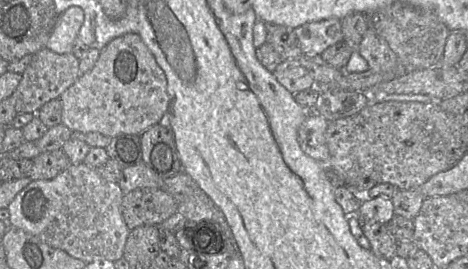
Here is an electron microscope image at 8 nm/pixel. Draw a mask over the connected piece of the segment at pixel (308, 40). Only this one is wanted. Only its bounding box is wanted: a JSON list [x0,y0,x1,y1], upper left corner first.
[293,18,343,55]

